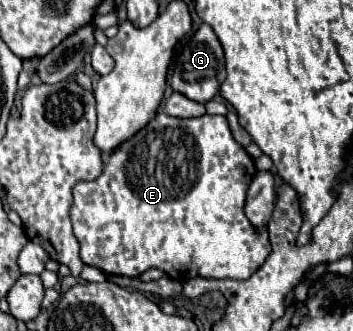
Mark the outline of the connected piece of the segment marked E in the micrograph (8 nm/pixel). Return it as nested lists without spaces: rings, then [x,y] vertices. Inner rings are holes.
[[[157,112],[143,130],[109,154],[99,178],[75,186],[69,214],[81,260],[105,274],[131,278],[141,276],[149,268],[159,268],[179,282],[197,276],[247,280],[271,254],[267,228],[255,228],[243,210],[247,188],[255,172],[253,158],[233,140],[225,116],[203,114],[199,118],[181,120]]]

